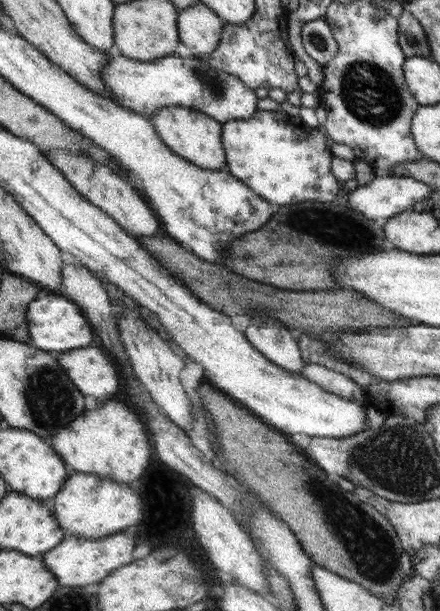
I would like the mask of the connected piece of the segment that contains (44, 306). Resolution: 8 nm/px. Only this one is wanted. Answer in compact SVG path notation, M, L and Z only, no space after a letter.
M43 291L37 299L28 305L29 336L32 338L30 345L42 351L70 351L88 347L94 341L93 326L80 306L61 293Z

